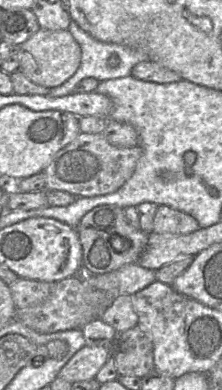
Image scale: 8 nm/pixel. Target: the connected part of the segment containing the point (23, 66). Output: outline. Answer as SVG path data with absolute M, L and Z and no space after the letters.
M39 29L33 36L17 46L19 70L32 82L49 89L70 79L81 64L81 46L67 30Z

